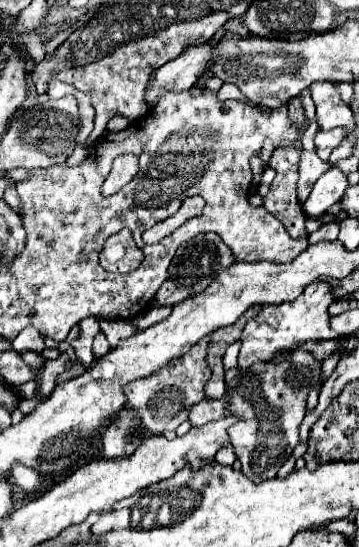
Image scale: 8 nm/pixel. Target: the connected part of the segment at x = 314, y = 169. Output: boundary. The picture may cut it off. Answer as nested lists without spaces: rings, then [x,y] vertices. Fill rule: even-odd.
[[[313,119],[309,121],[305,133],[303,133],[303,151],[301,151],[301,163],[299,163],[299,181],[297,181],[297,191],[299,191],[299,201],[303,203],[309,193],[311,193],[311,187],[315,185],[315,181],[327,173],[331,169],[329,161],[323,161],[319,159],[315,147],[313,147],[313,139],[319,131],[319,123]]]

